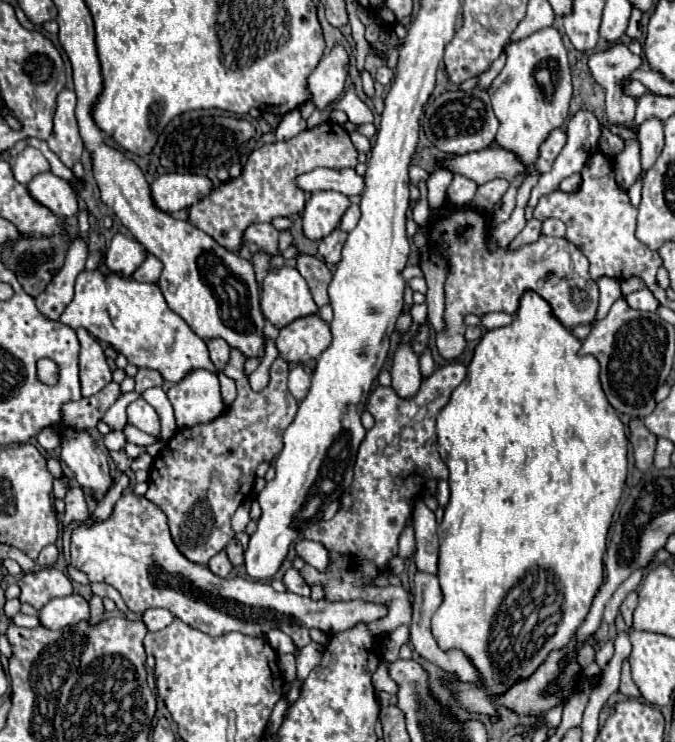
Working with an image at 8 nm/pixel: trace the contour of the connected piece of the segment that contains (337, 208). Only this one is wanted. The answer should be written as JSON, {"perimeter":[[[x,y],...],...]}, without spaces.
{"perimeter":[[[317,191],[305,203],[301,213],[303,217],[303,231],[307,239],[319,241],[325,233],[331,233],[339,227],[343,213],[349,207],[349,197],[337,191]]]}

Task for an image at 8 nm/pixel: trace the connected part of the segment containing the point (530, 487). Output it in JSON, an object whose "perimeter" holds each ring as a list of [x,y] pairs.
{"perimeter":[[[527,291],[521,297],[519,311],[511,325],[491,329],[481,337],[473,359],[467,367],[465,381],[451,393],[449,403],[437,415],[437,441],[439,441],[439,455],[449,469],[449,489],[451,497],[445,505],[443,521],[437,527],[439,535],[439,585],[443,593],[443,603],[433,613],[431,629],[433,637],[443,651],[459,649],[477,669],[477,677],[481,685],[463,683],[451,677],[451,681],[443,681],[455,701],[465,707],[473,715],[487,715],[491,723],[499,721],[499,705],[491,699],[491,695],[499,697],[507,693],[517,681],[529,679],[541,663],[549,657],[551,651],[563,649],[569,645],[577,627],[585,621],[591,601],[597,595],[599,587],[603,585],[603,555],[607,545],[607,531],[615,513],[615,507],[621,499],[625,477],[627,477],[627,437],[625,427],[617,415],[617,411],[605,401],[605,393],[601,393],[599,383],[599,365],[595,357],[579,357],[577,351],[581,341],[573,337],[567,327],[563,327],[549,309],[549,303],[543,301],[537,293]]]}

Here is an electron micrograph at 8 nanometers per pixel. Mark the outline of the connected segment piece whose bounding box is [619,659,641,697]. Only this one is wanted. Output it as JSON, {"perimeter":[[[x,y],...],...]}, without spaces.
{"perimeter":[[[627,659],[623,661],[619,691],[621,691],[623,695],[627,695],[627,697],[639,697],[639,695],[641,695],[641,693],[639,693],[639,689],[637,689],[637,685],[635,685],[635,683],[633,683],[633,679],[631,679],[631,669],[629,669],[629,661],[627,661]]]}

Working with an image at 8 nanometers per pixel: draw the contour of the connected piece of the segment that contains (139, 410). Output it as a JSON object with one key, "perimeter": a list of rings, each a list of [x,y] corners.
{"perimeter":[[[139,397],[137,401],[133,401],[127,407],[127,417],[129,417],[129,423],[133,423],[143,433],[159,437],[159,415],[145,399]]]}

